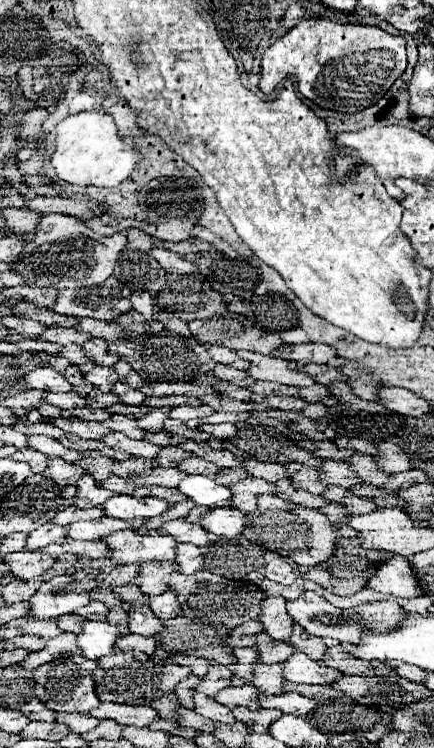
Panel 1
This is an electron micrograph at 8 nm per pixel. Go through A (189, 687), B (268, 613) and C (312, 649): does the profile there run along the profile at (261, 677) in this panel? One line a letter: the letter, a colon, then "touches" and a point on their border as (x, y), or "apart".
A: apart
B: apart
C: apart

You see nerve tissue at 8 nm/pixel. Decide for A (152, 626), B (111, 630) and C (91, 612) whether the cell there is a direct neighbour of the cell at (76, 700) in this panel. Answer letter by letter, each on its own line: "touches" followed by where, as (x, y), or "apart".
A: apart
B: touches (85, 656)
C: apart

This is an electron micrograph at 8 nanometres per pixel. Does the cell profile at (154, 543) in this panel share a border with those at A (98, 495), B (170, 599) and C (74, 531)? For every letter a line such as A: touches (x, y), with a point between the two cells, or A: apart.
A: apart
B: apart
C: touches (114, 532)

